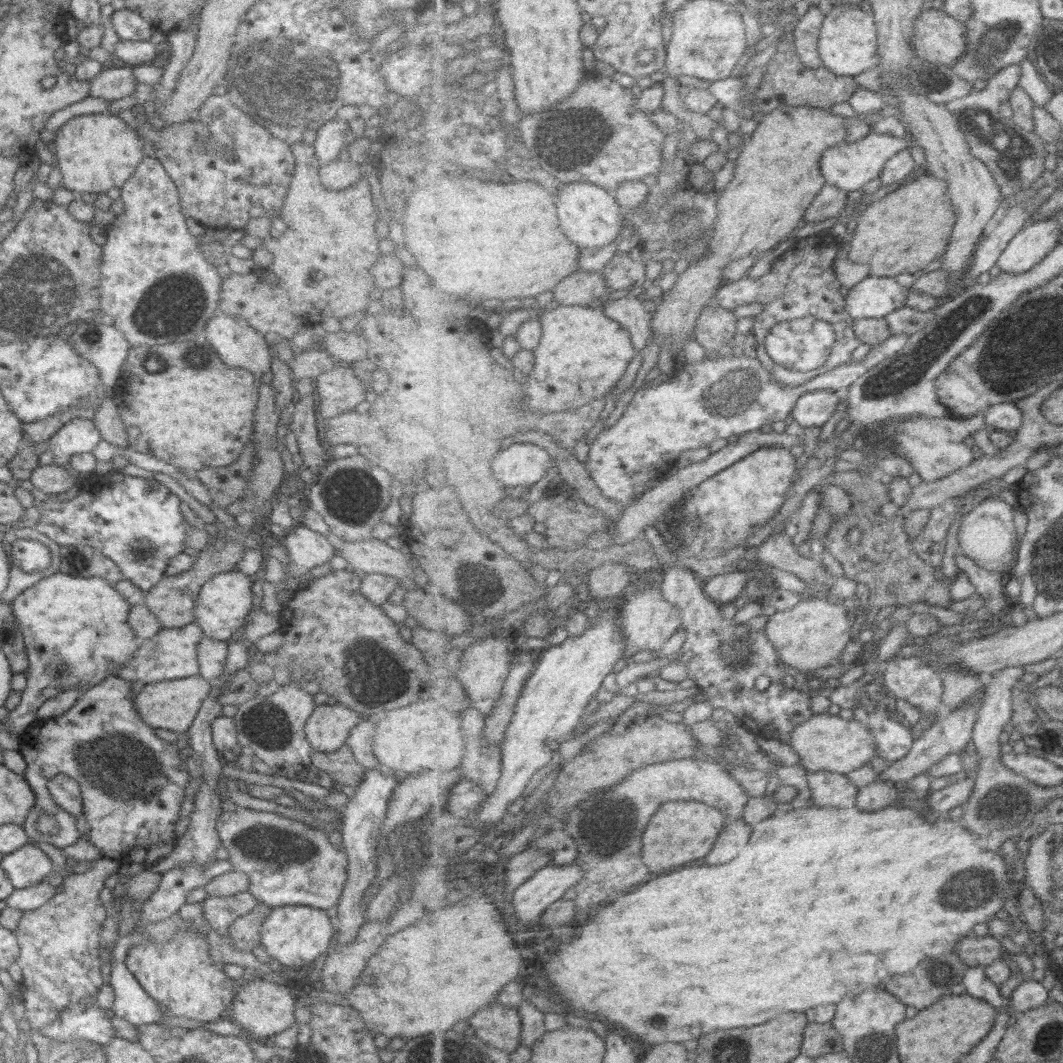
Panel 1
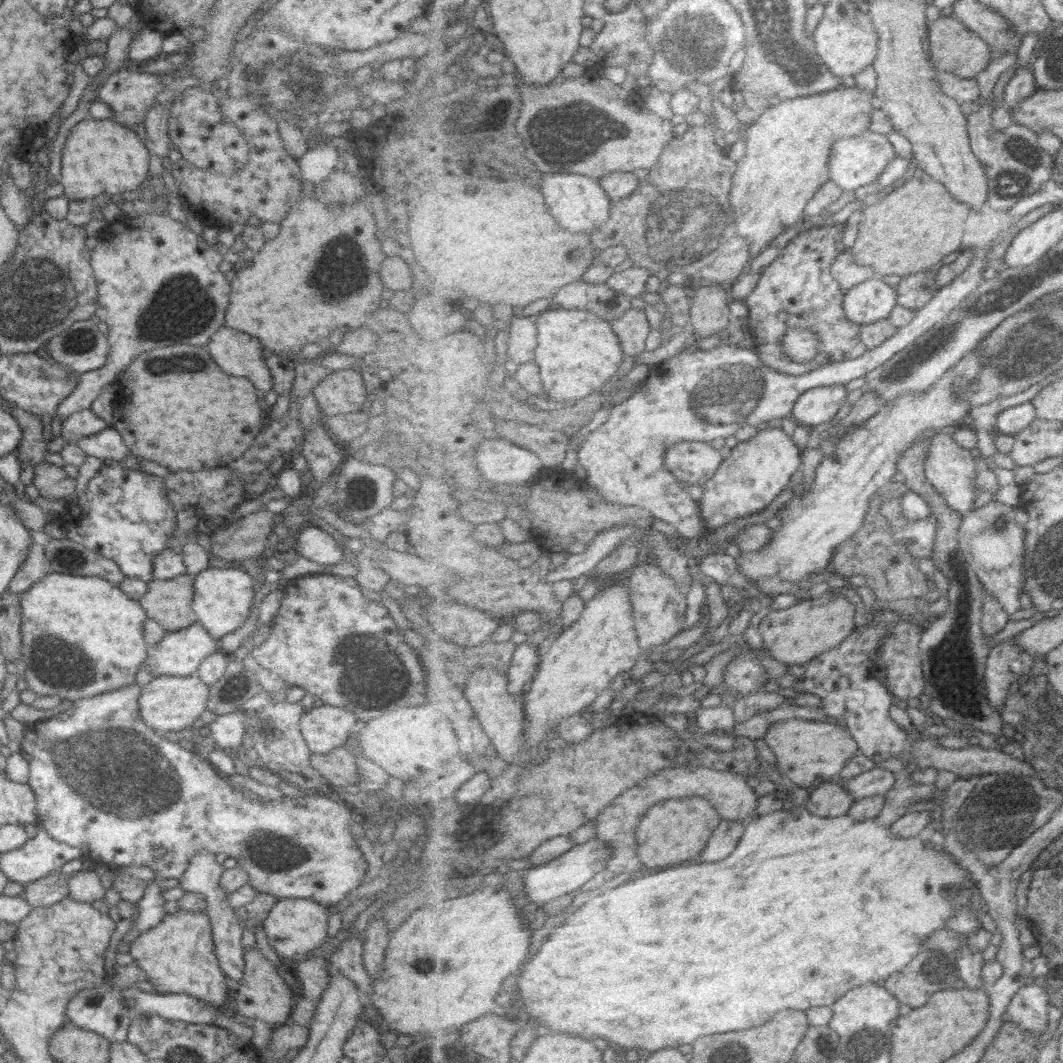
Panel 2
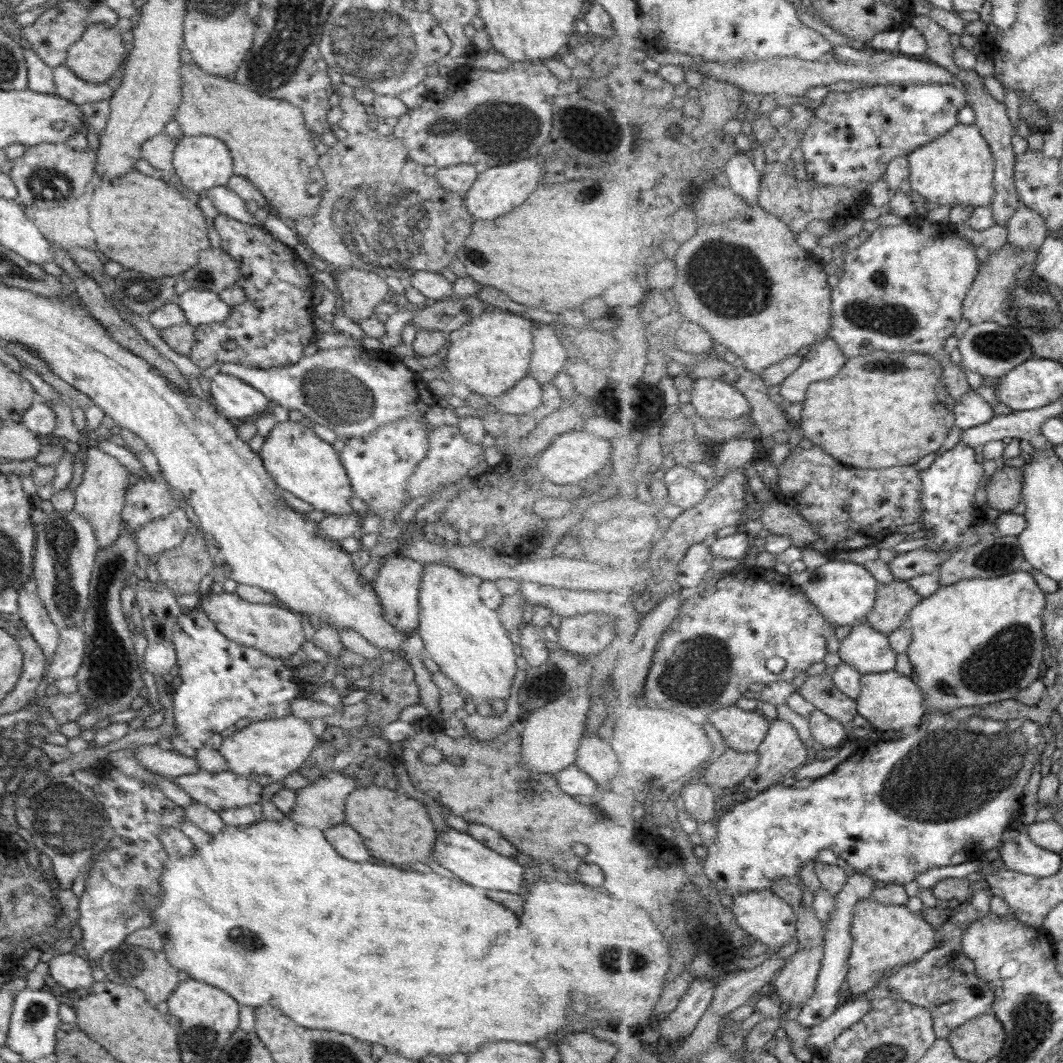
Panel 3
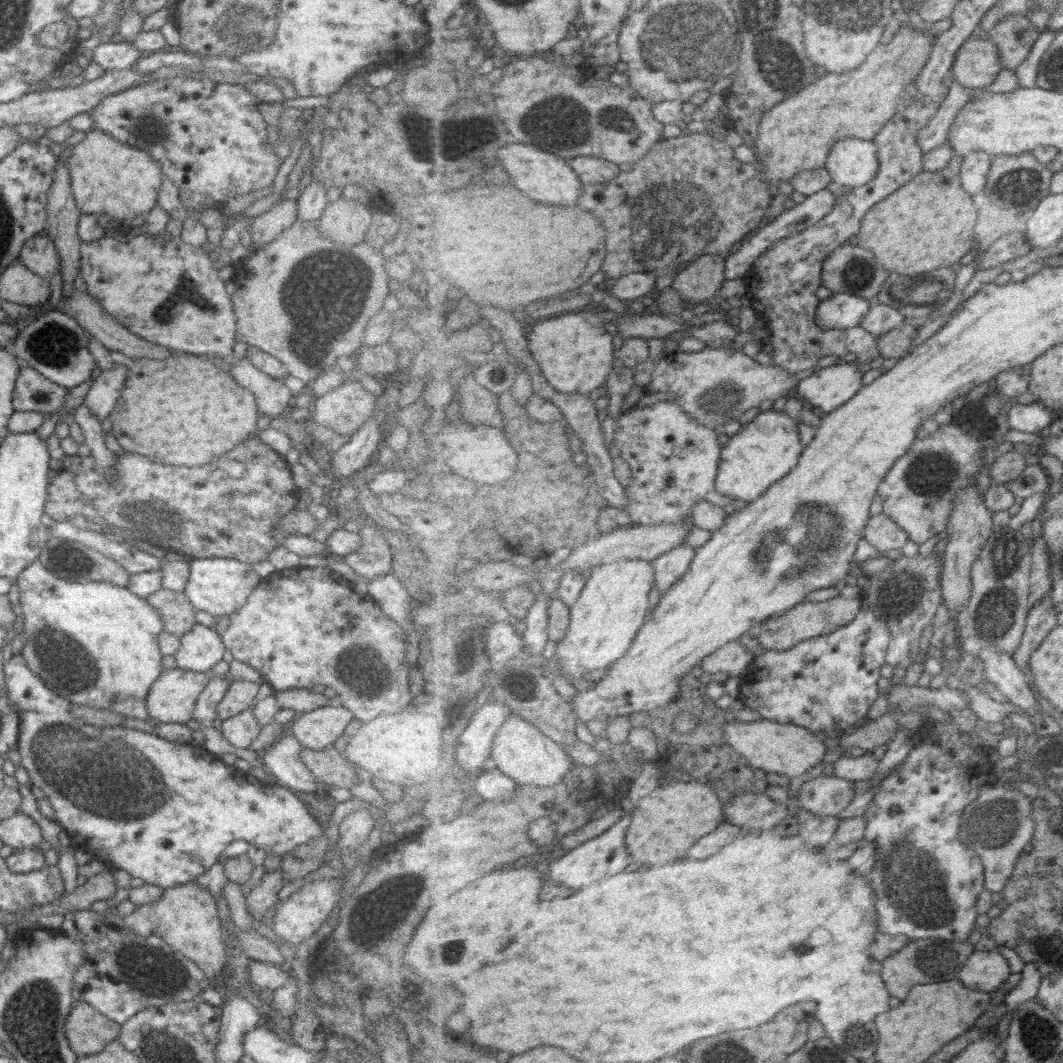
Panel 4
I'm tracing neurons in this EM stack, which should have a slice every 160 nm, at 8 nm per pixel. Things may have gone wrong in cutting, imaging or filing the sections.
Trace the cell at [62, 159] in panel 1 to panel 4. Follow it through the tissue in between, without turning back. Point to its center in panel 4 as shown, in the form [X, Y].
[107, 177]

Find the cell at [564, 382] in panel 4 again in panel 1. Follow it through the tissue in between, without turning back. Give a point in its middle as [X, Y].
[584, 353]

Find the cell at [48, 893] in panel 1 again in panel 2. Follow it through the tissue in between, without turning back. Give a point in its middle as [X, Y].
[10, 909]

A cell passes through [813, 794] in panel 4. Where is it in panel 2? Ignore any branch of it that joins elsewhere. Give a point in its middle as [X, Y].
[877, 782]

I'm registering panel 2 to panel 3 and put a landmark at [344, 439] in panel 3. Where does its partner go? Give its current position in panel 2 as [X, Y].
[718, 439]

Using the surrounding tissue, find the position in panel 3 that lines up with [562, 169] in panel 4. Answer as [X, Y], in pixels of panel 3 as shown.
[500, 169]

